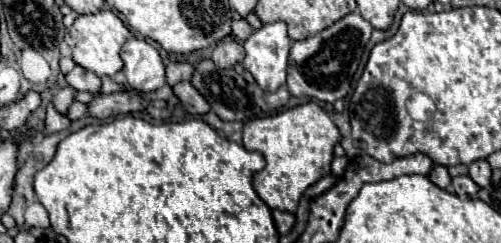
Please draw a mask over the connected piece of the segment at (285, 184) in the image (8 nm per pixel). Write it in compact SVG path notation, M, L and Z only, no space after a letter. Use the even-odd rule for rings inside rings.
M307 102L275 116L249 120L243 128L243 146L251 152L261 152L265 168L253 174L253 188L259 198L273 210L295 212L303 192L319 178L331 172L333 146L341 134L333 120L315 102Z

